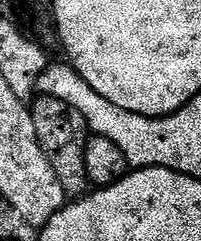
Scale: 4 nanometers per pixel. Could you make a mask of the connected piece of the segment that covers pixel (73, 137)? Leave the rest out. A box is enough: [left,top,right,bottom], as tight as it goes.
[31,96,91,199]

